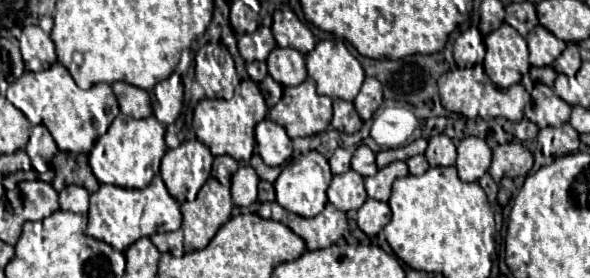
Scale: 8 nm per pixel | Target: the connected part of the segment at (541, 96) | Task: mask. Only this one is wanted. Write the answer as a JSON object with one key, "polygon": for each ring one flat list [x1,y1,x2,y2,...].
{"polygon":[[536,84,530,95,531,101,526,106,524,114,527,119,538,124,538,128,560,128,570,120,570,106,562,98,558,98,552,92,552,88]]}

